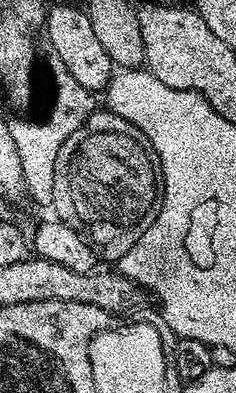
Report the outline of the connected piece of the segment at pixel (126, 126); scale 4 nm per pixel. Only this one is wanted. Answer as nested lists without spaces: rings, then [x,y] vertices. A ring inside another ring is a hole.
[[[96,108],[58,151],[51,209],[56,210],[55,217],[59,221],[70,224],[70,228],[78,231],[103,261],[104,258],[108,261],[105,263],[119,263],[120,258],[138,244],[138,236],[154,224],[163,199],[164,177],[156,149],[137,126],[112,110]]]

